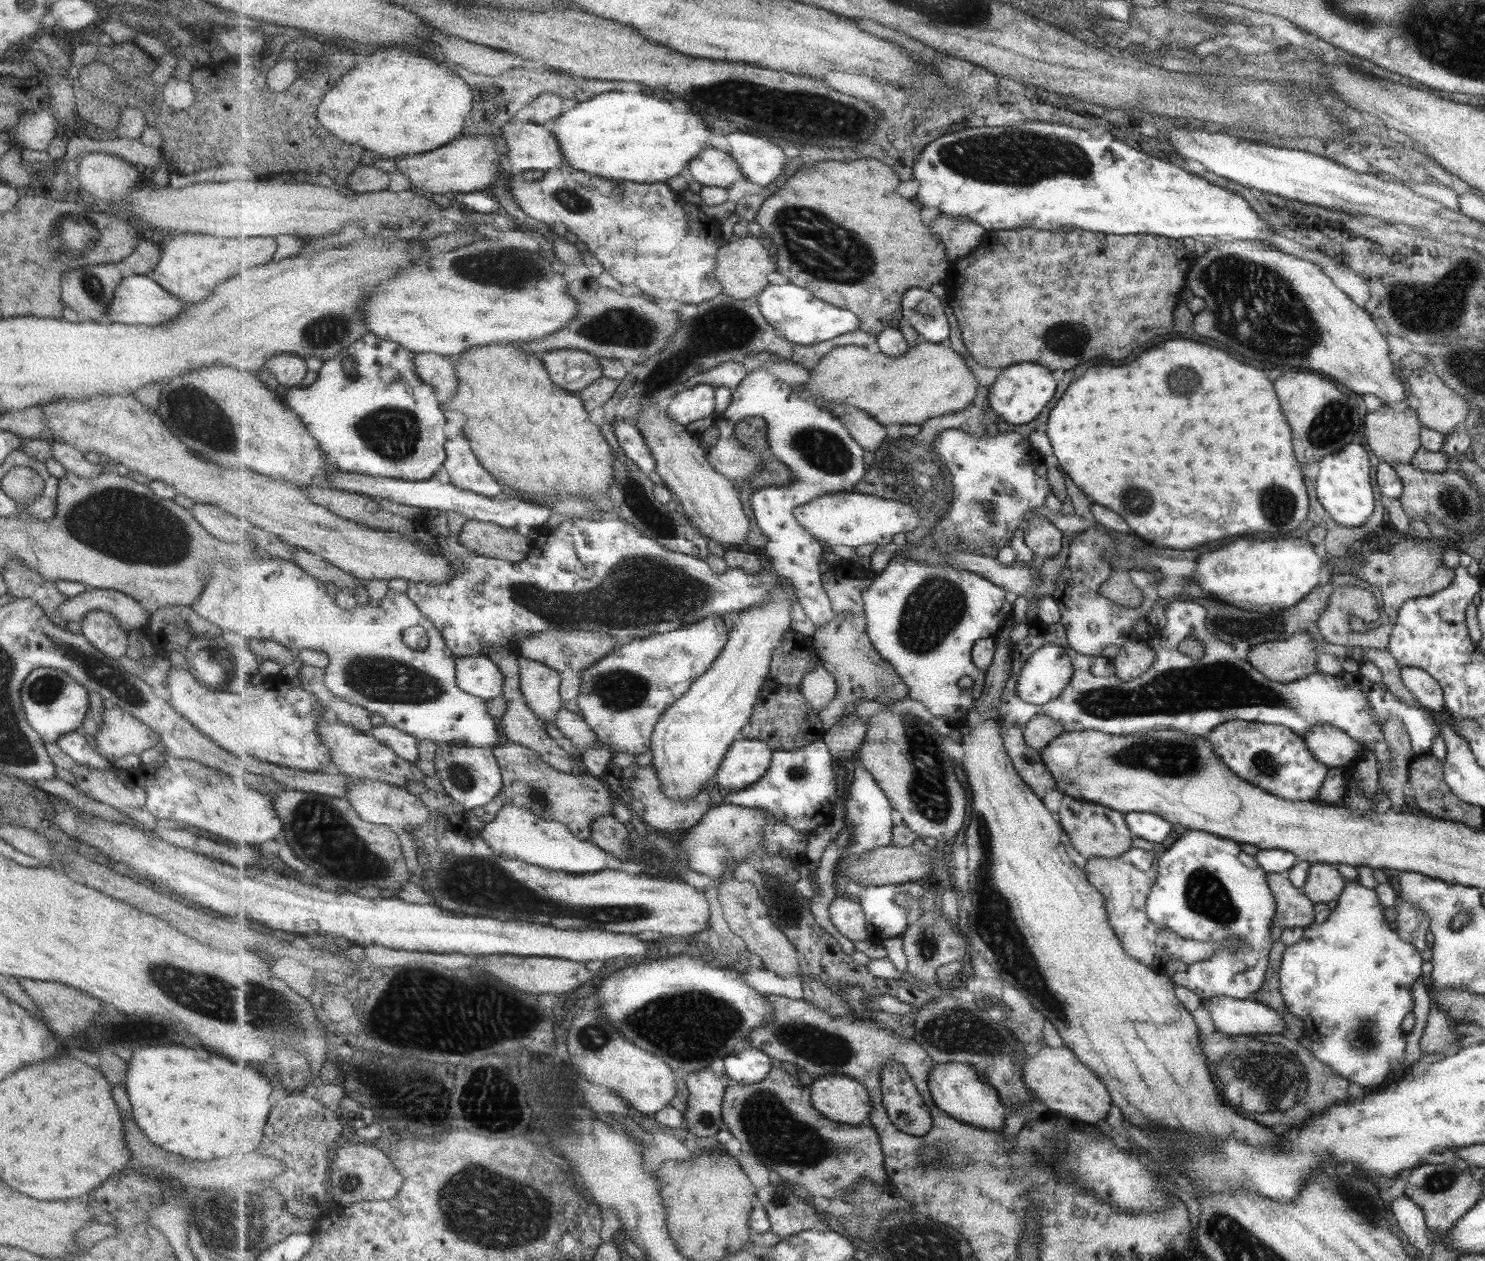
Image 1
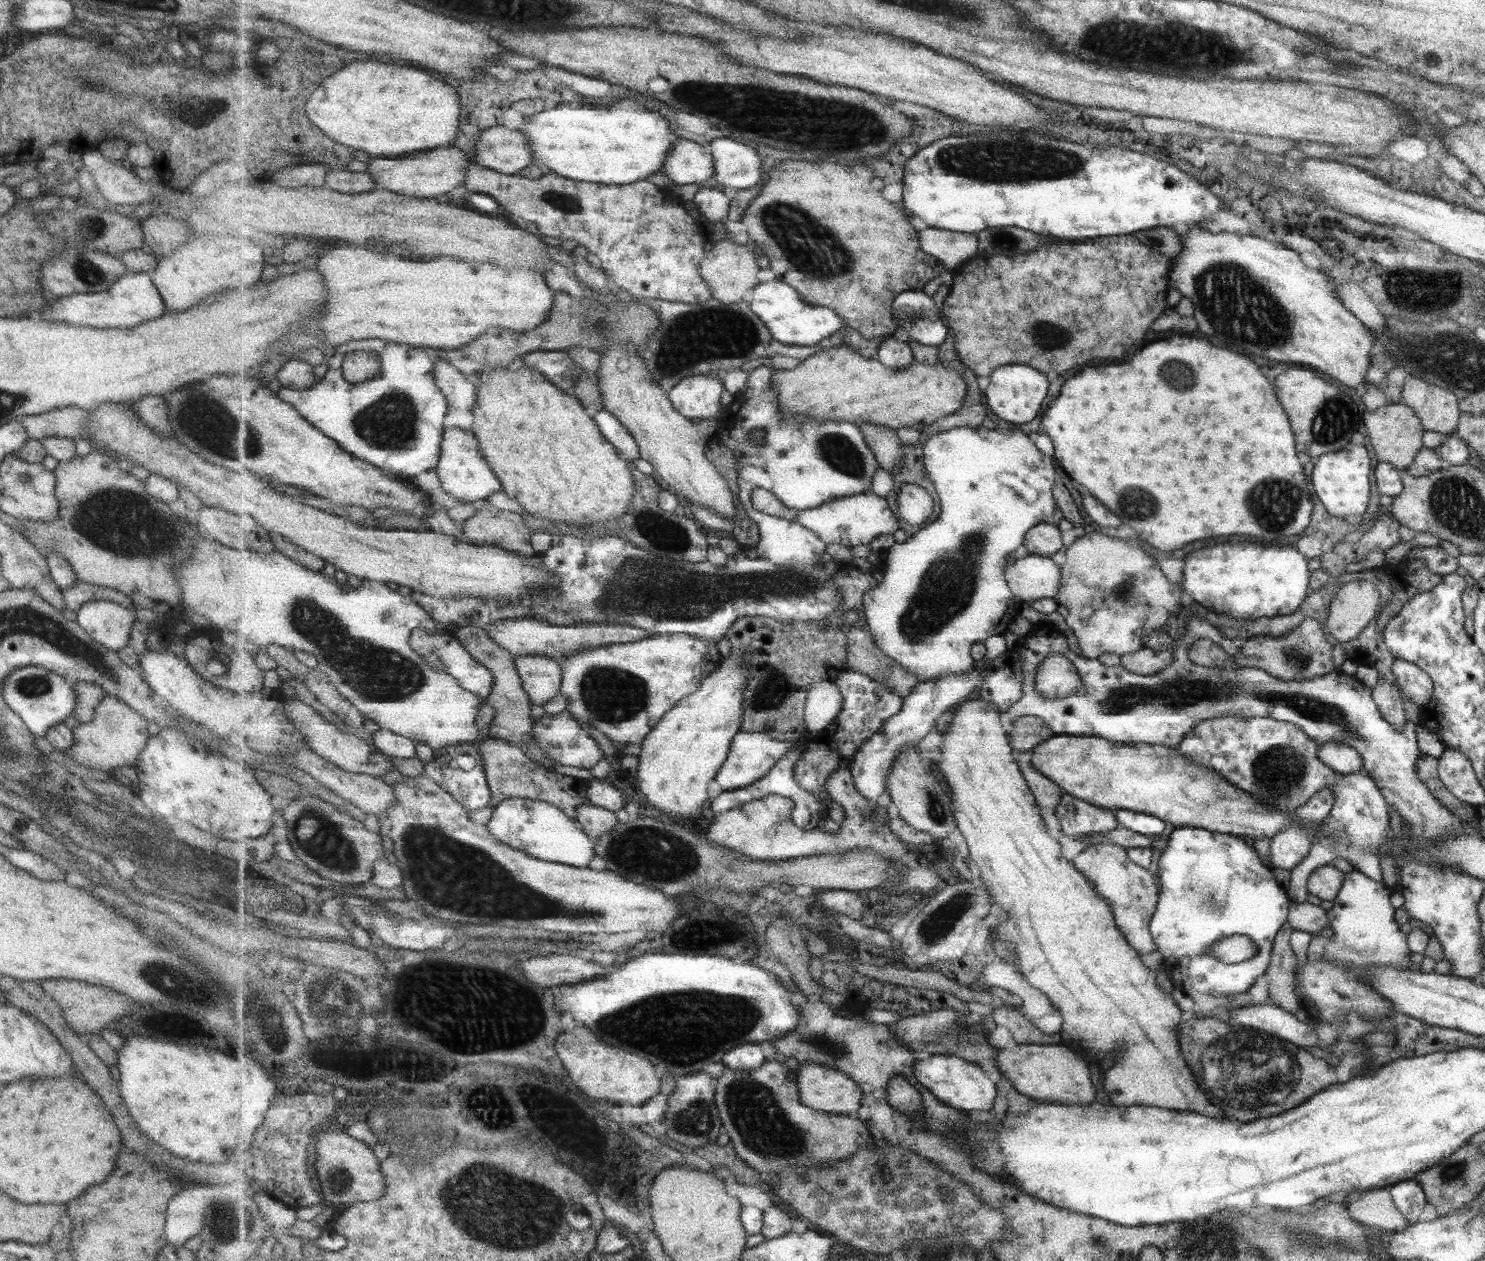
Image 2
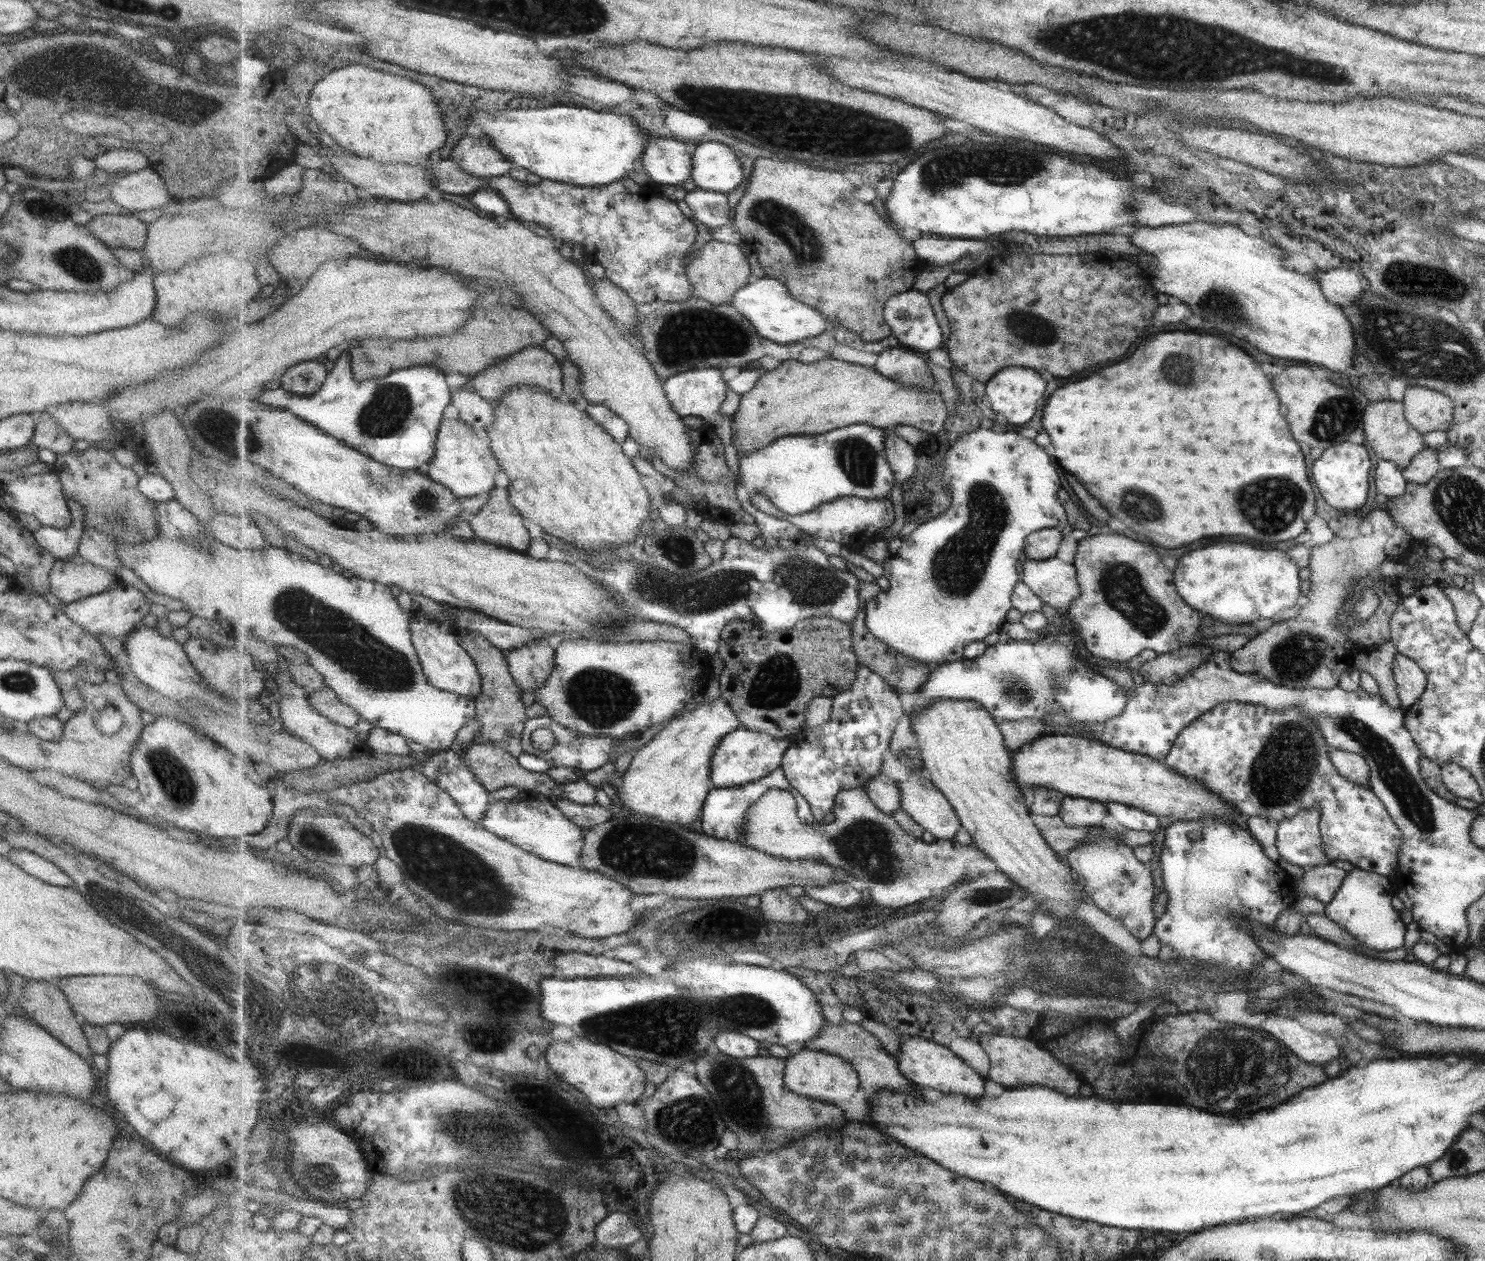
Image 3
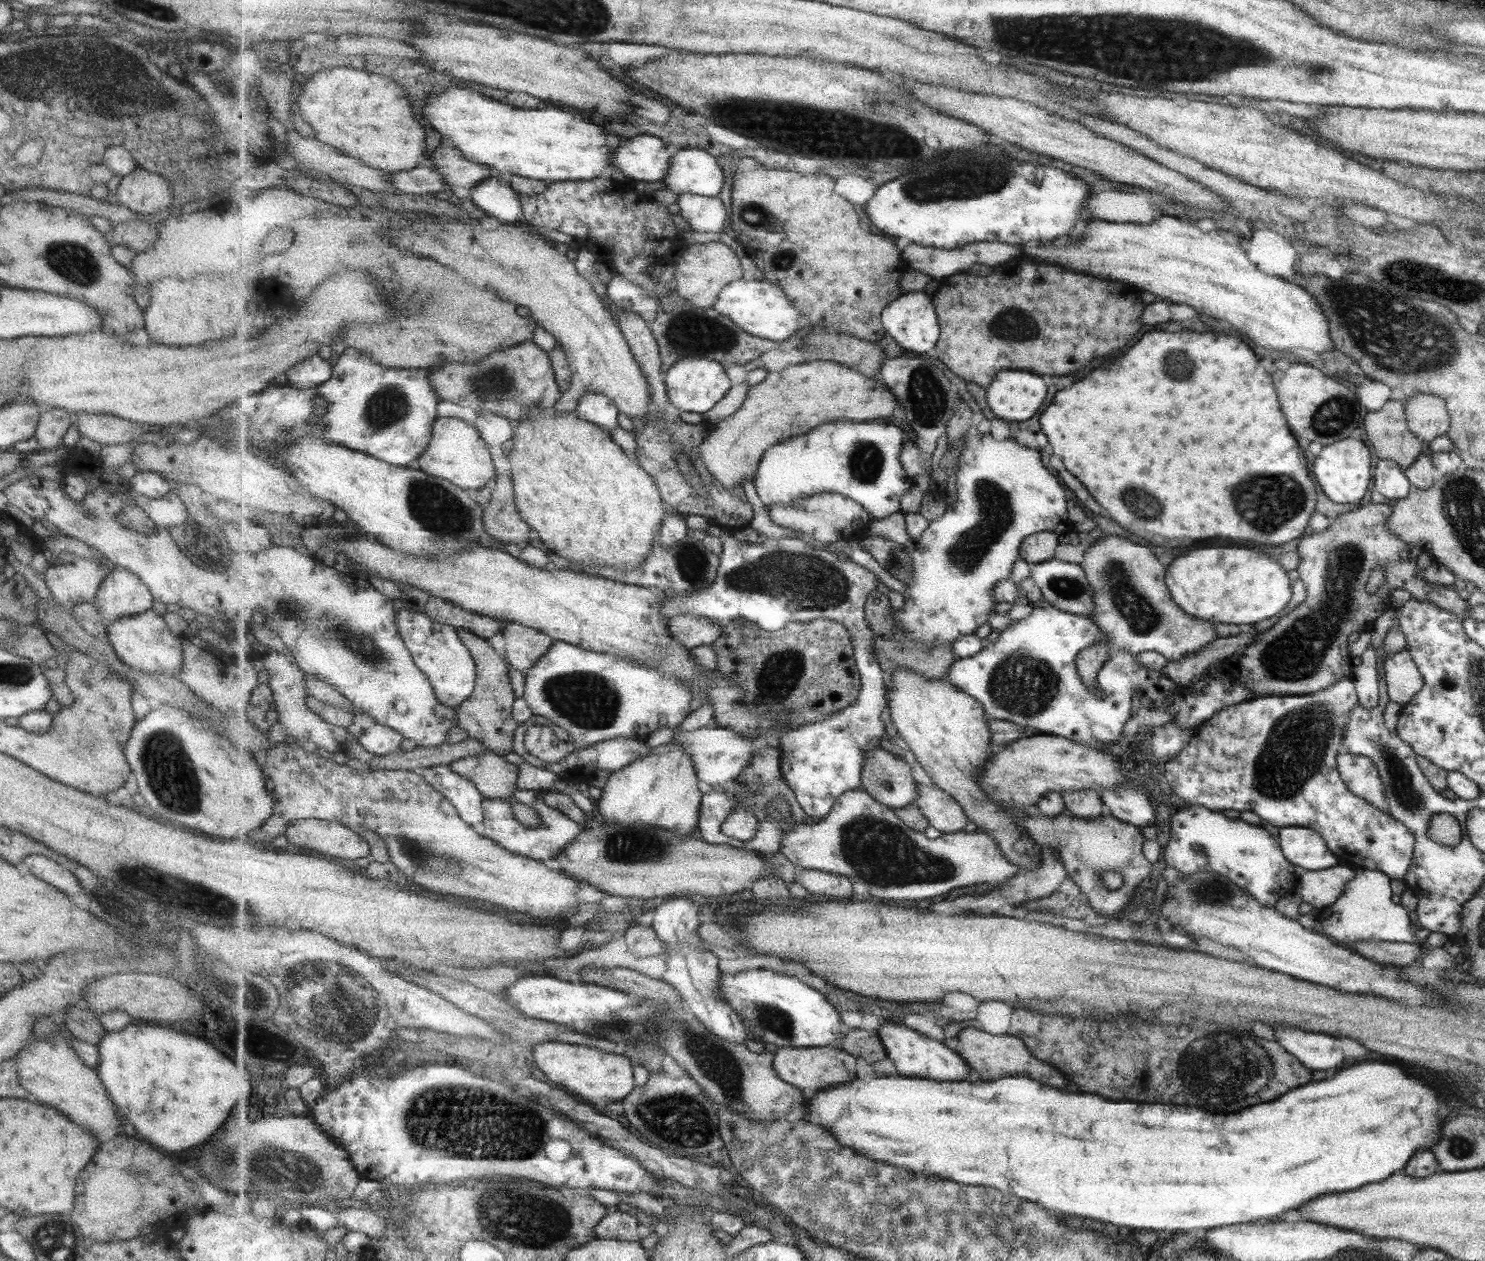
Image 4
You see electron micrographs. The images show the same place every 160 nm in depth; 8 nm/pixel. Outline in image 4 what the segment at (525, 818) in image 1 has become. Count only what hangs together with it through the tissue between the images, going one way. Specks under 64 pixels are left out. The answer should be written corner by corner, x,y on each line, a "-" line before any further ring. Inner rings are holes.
518,790
512,796
517,802
526,804
533,808
542,822
537,830
527,830
523,828
513,816
513,808
509,803
510,798
500,798
500,800
485,800
485,826
487,826
487,836
497,841
503,848
509,852
525,856
529,859
548,860
548,858
557,858
557,854
562,854
564,848
571,844
585,830
582,825
568,817
560,810
553,808
544,801
544,791

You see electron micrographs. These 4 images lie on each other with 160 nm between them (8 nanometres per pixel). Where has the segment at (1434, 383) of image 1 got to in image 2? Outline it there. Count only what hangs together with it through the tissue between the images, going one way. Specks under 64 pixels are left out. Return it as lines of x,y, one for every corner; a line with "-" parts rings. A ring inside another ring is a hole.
1407,375
1402,391
1395,397
1408,406
1427,431
1451,435
1460,420
1459,401
1444,389

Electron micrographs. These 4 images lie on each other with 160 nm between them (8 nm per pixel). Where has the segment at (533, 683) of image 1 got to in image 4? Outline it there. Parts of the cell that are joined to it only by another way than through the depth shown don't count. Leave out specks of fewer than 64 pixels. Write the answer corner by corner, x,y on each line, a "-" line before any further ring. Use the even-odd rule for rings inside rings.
511,621
505,623
501,634
506,642
503,656
511,668
520,671
523,676
535,668
535,664
556,642
536,628

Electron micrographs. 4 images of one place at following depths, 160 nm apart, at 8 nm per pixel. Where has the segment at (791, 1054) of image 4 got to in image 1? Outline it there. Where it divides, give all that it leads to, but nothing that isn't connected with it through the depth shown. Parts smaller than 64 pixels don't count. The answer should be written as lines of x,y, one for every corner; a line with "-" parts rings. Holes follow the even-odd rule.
826,1074
810,1084
812,1105
829,1120
858,1125
869,1123
874,1105
868,1087
853,1077

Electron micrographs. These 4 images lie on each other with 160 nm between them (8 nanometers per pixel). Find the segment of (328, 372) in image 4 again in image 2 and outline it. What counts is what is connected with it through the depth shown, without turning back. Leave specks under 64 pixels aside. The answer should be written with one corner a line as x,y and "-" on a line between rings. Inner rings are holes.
291,358
282,365
277,383
280,387
299,391
313,389
318,384
313,365
299,358

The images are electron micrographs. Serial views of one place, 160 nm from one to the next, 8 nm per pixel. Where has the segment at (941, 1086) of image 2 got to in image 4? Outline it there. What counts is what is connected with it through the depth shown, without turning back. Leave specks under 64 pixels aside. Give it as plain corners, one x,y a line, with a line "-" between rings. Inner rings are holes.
884,1022
876,1033
887,1049
889,1058
895,1063
899,1074
906,1077
917,1077
936,1081
964,1081
971,1067
956,1050
945,1046
941,1040
933,1040
907,1025

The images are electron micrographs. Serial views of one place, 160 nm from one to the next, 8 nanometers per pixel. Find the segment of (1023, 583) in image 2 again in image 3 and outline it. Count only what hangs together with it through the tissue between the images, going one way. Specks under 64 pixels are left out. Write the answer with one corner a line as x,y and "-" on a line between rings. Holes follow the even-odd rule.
1055,557
1040,561
1027,558
1021,581
1041,597
1043,604
1055,610
1067,610
1080,593
1076,568

